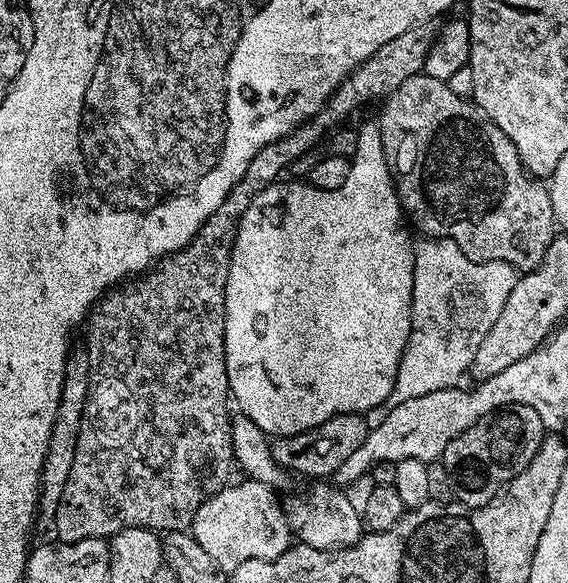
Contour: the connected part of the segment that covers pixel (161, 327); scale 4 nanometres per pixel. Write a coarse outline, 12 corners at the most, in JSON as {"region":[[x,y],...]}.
{"region":[[427,19],[91,308],[58,542],[187,531],[235,463],[225,285],[253,197],[420,74]]}

